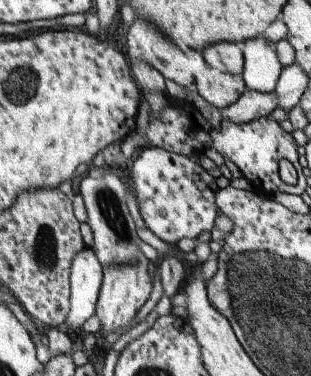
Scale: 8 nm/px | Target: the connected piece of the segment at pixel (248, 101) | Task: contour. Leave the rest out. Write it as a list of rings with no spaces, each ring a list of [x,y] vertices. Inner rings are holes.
[[[247,89],[232,106],[221,109],[221,115],[228,122],[244,124],[269,116],[277,108],[277,104],[278,101],[273,91],[259,93]]]

